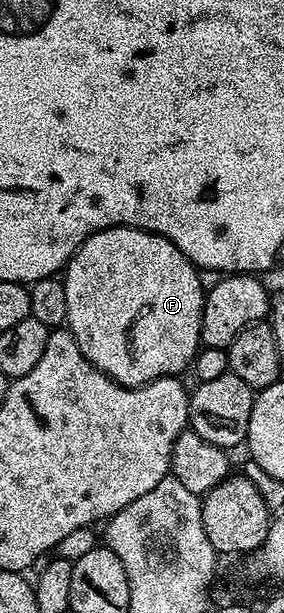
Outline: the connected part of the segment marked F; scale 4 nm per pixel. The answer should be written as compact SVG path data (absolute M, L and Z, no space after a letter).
M111 227L105 231L99 231L73 253L72 260L62 272L62 278L66 289L67 330L72 332L74 341L78 341L78 349L82 349L87 359L102 373L109 375L115 383L121 383L123 387L141 387L147 383L153 383L156 379L179 376L181 374L179 371L187 372L191 368L192 360L196 358L196 352L202 346L200 326L206 288L200 284L200 271L193 267L192 262L170 241L166 241L155 231L139 231L137 227Z

